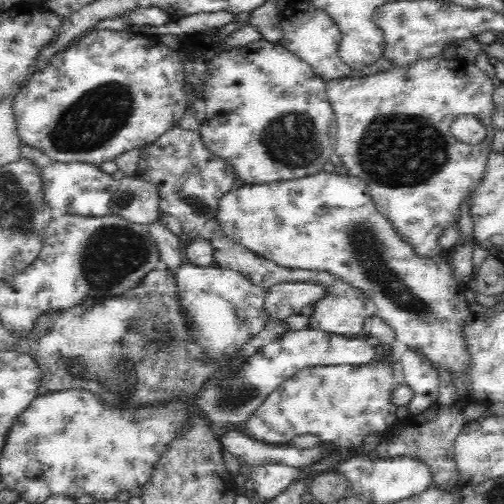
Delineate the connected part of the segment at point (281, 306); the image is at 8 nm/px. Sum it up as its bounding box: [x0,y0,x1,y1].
[264,283,324,320]

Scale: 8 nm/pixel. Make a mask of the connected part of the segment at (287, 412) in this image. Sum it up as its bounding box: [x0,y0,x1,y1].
[241,360,405,448]

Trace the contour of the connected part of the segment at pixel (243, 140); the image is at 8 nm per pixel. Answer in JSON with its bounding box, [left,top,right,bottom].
[198,39,335,185]

